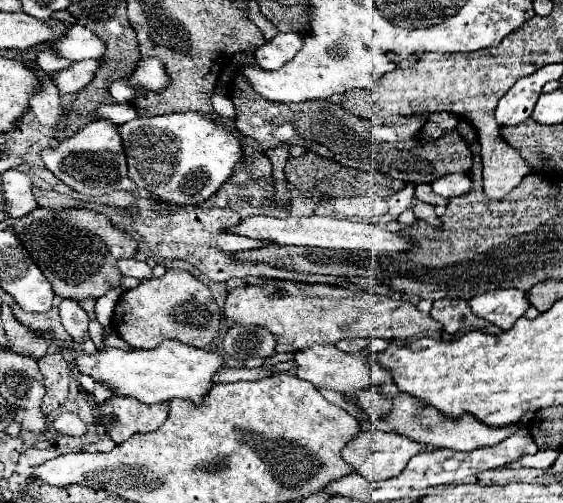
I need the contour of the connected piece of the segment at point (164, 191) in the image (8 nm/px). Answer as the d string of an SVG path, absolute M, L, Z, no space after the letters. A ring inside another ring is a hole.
M195 112L137 118L117 126L117 130L127 156L131 182L137 186L145 186L159 202L167 204L167 210L201 204L221 188L221 184L233 174L239 160L243 160L243 150L239 146L239 140L235 140L215 120L209 120L203 114L195 114Z

